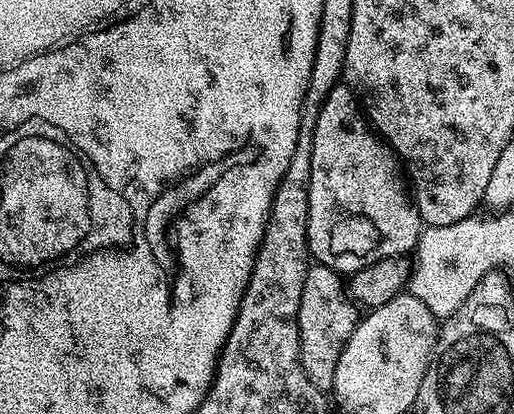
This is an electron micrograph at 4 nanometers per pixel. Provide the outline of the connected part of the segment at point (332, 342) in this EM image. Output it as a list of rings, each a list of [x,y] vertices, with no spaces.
[[[320,264],[310,265],[307,276],[303,280],[303,296],[299,296],[299,312],[297,313],[297,327],[299,328],[299,360],[307,380],[315,384],[323,392],[332,391],[335,380],[335,364],[339,364],[339,356],[351,336],[351,332],[357,327],[359,321],[359,307],[352,301],[346,283],[342,275],[336,270]]]

